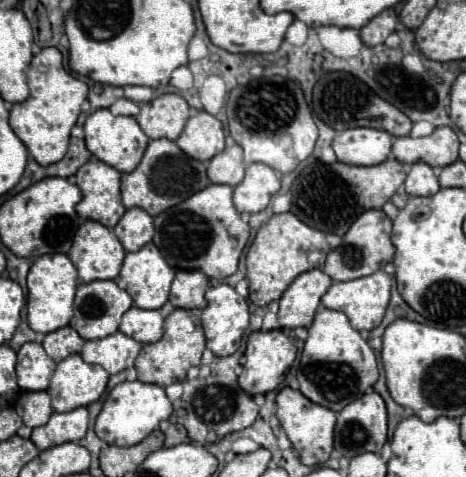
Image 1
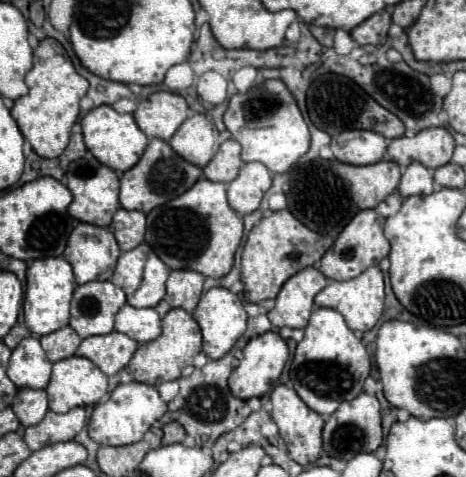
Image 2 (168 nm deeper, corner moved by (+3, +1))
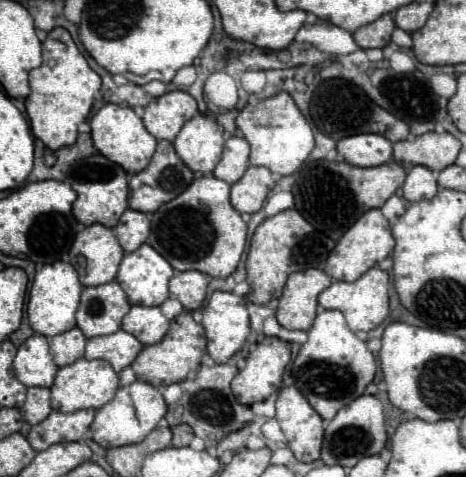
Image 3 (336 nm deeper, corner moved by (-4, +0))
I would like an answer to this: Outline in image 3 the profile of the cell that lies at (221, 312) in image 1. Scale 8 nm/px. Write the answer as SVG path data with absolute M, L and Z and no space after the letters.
M217 290L203 308L207 352L217 364L225 364L249 336L249 312L245 298Z

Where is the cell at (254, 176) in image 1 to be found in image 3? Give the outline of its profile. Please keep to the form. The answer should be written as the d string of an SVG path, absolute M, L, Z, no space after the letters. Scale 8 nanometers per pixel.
M249 166L243 178L231 186L231 204L237 212L259 212L273 186L273 174L267 168Z

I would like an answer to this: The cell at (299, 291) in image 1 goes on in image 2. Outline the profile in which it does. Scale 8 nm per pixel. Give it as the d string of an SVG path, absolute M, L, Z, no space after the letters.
M306 267L298 271L282 285L274 309L268 311L268 319L276 327L304 329L308 325L314 295L326 285L326 277L316 267Z

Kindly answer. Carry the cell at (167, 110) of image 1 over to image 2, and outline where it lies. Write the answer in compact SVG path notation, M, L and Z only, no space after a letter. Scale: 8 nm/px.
M156 91L138 103L136 113L130 113L138 127L148 137L170 141L182 121L190 115L186 99L172 91Z

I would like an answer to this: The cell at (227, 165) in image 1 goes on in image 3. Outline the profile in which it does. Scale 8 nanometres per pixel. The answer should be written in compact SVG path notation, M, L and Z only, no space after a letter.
M231 136L225 142L223 156L221 156L217 168L213 170L213 174L219 180L235 184L245 174L247 168L249 168L249 146L247 146L247 140L239 138L239 136Z

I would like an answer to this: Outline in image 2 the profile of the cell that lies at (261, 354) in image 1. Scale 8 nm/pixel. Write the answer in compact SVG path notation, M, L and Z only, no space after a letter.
M268 331L264 335L258 335L254 339L248 341L248 345L244 347L242 351L242 359L240 359L240 365L232 371L230 379L228 379L228 387L232 389L232 395L234 397L240 397L240 399L252 399L252 397L262 397L266 393L272 391L274 383L278 381L286 361L288 361L288 347L286 347L286 341L274 333L274 331Z

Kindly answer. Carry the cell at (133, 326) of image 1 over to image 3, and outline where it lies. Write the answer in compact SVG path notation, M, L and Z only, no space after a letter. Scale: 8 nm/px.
M131 306L123 318L123 330L139 338L141 344L155 344L167 334L169 320L161 314L161 308Z

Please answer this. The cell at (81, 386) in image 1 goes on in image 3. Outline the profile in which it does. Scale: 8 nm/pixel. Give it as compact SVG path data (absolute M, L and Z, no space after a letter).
M79 358L73 364L59 368L55 382L51 386L51 406L53 410L59 410L59 412L75 412L81 408L101 408L115 396L117 388L119 388L119 378L107 362Z

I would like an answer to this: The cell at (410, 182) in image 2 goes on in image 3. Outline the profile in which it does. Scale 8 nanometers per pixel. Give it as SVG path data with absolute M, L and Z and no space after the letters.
M413 166L403 184L403 196L409 202L417 202L423 198L433 198L437 194L437 176L427 166Z

